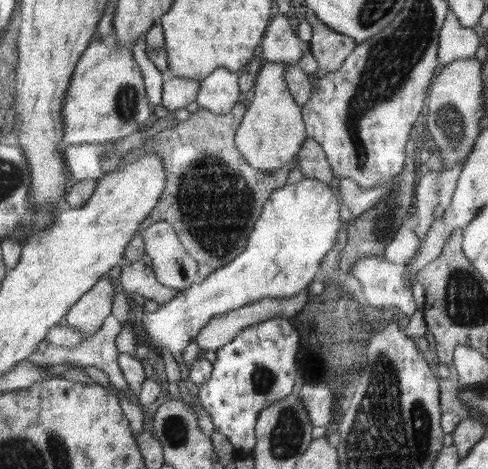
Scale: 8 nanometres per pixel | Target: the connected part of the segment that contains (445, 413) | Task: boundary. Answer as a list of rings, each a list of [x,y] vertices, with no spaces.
[[[440,375],[437,379],[438,383],[438,400],[440,406],[440,422],[439,426],[444,434],[451,433],[455,426],[468,417],[466,408],[459,402],[459,386],[460,384],[454,378],[449,379]]]

